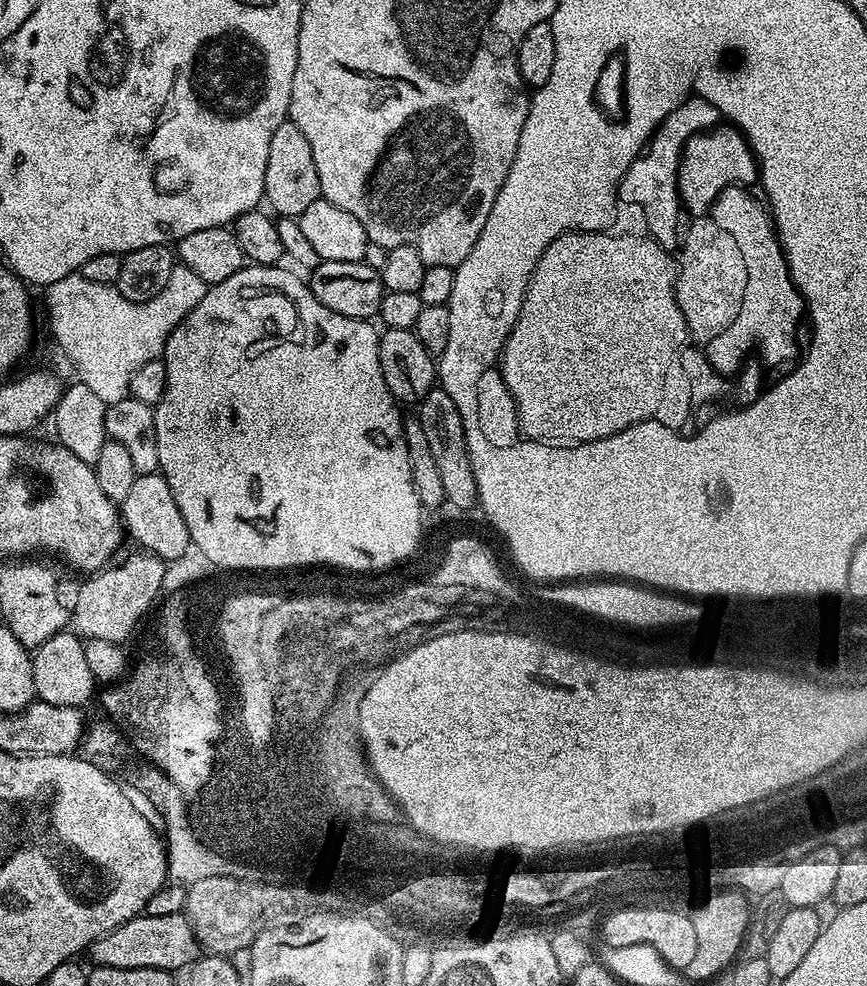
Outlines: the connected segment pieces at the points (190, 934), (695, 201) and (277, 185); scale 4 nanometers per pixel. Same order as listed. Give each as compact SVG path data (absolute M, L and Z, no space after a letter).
M145 914L135 916L122 926L110 930L102 938L94 941L86 949L92 955L92 964L96 966L114 966L115 968L163 968L177 970L185 964L191 965L199 957L202 947L196 939L195 931L184 914L168 914L166 917L150 917Z
M712 132L708 136L696 136L696 140L690 138L688 147L682 152L676 188L680 192L683 211L695 218L708 213L722 190L733 186L752 186L755 180L757 183L758 160L750 148L740 148L740 144L736 144L736 140L728 140L724 132Z
M291 119L284 120L282 126L274 130L274 135L270 138L270 154L266 154L264 200L269 204L267 207L277 217L298 218L302 210L307 210L318 199L321 199L320 183L310 142L306 142L306 134L302 134L302 130L298 130Z

